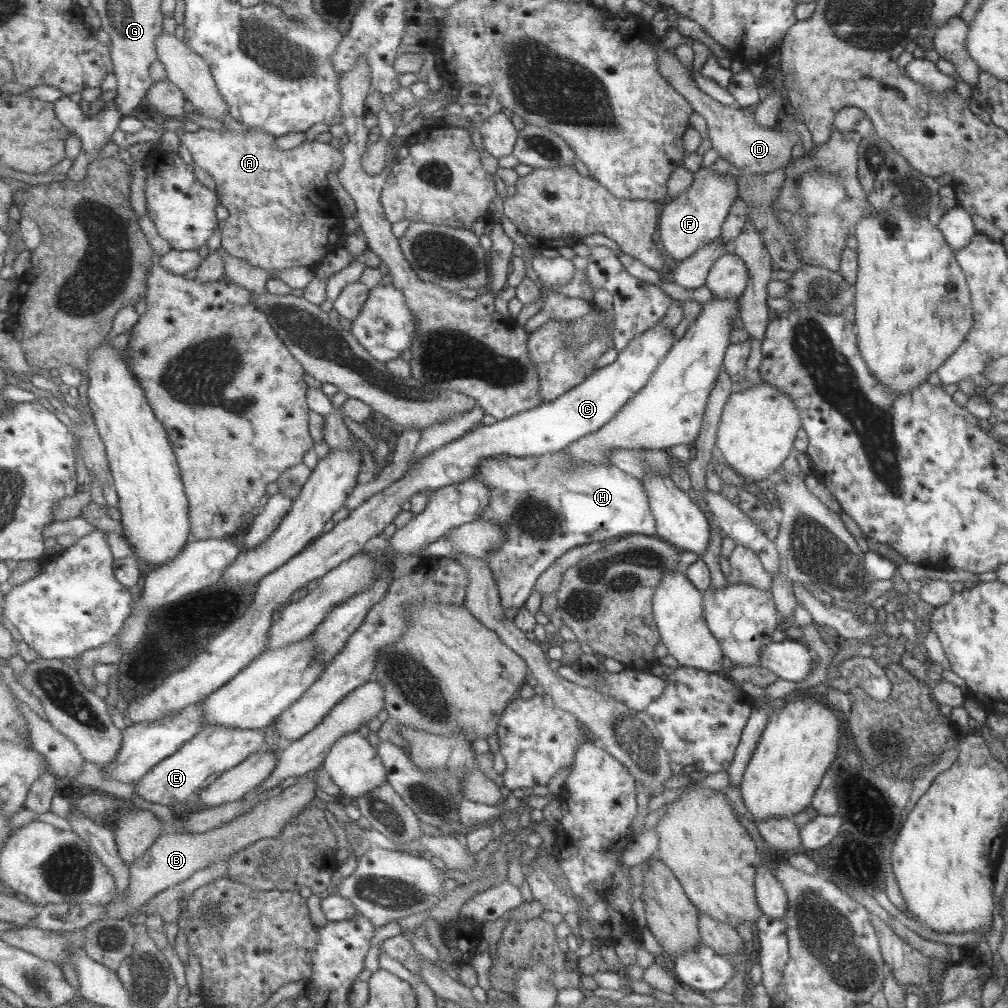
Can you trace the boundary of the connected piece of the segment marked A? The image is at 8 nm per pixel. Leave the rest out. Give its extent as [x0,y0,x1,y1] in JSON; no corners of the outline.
[180,127,347,276]

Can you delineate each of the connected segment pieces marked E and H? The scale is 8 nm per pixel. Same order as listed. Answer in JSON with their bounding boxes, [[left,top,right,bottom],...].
[[136,725,266,806],[475,450,656,608]]

